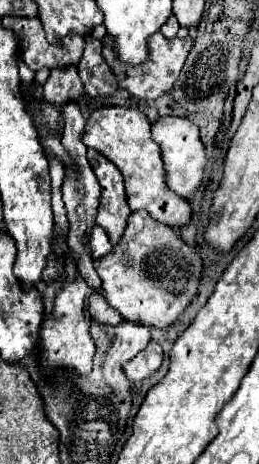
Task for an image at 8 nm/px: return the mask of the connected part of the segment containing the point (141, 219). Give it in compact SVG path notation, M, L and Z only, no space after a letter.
M135 211L129 215L119 245L105 259L95 259L95 271L103 283L103 297L127 321L151 329L167 329L197 295L203 261L175 229L155 221L145 211Z

